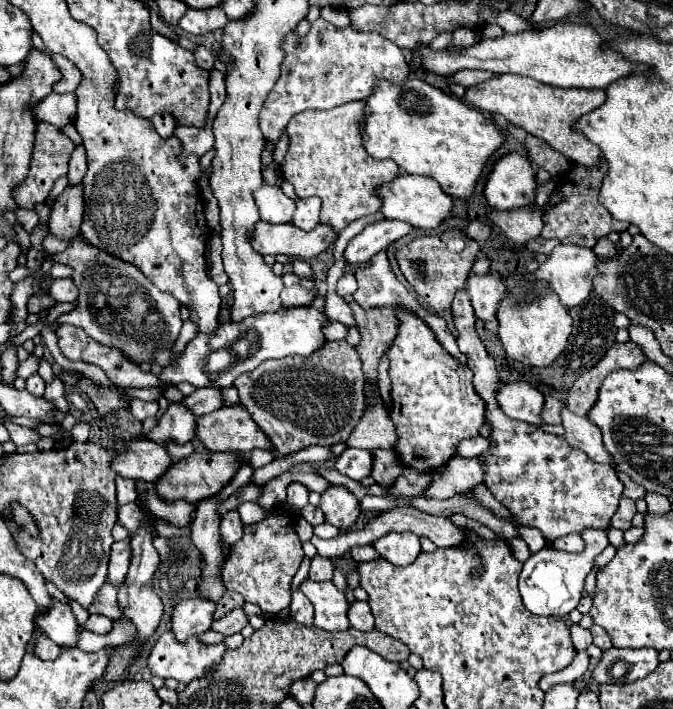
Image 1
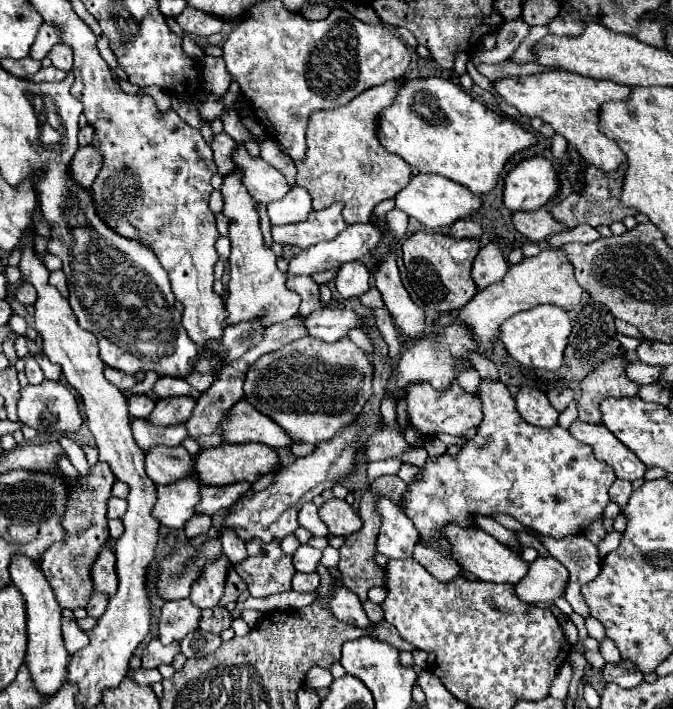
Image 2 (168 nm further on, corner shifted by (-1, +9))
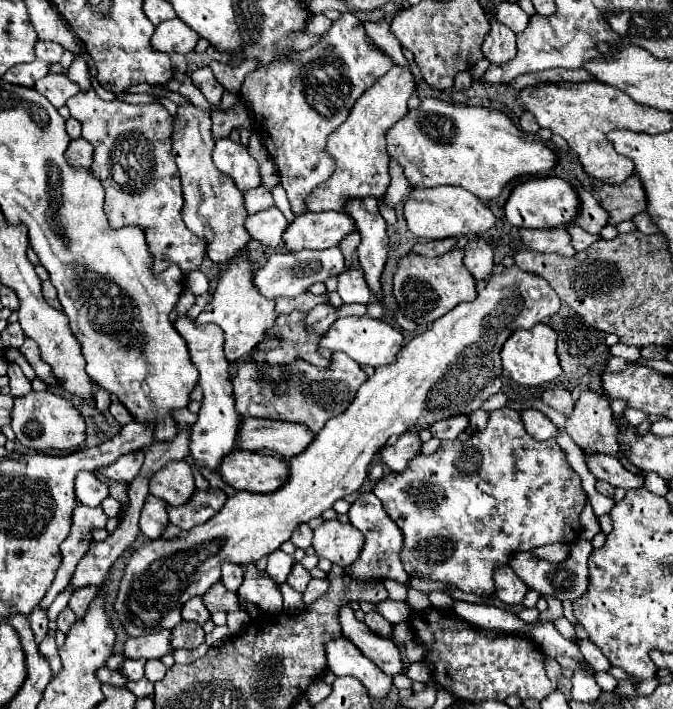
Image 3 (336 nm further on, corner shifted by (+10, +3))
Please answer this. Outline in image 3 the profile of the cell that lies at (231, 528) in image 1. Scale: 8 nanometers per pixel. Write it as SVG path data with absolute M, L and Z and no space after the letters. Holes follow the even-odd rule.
M223 565L221 567L223 571L223 585L229 589L229 591L237 591L243 583L243 569L239 565Z

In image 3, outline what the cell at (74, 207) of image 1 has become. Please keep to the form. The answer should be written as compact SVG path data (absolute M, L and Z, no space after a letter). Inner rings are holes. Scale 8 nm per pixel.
M83 137L79 139L73 139L69 143L69 149L67 149L67 159L73 167L85 167L89 169L91 167L91 159L93 159L93 145L89 145L89 141L85 141Z

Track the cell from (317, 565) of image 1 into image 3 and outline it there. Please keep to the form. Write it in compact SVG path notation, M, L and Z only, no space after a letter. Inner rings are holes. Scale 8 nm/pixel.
M277 549L267 559L267 573L269 573L269 577L273 577L275 583L285 583L287 577L289 577L289 573L291 573L293 561L295 559L291 555L287 555L281 549Z

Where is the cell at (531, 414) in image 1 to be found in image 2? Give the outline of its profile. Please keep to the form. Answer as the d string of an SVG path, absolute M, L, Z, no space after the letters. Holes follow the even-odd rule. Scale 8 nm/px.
M522 385L522 387L518 387L518 393L514 399L516 399L516 409L528 423L532 423L536 427L554 427L556 425L556 419L560 413L556 413L556 409L550 405L546 393L532 389L528 385Z

